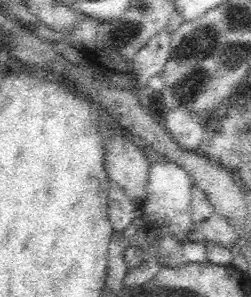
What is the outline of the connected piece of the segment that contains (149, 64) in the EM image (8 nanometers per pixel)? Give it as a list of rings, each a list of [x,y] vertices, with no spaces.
[[[162,30],[146,42],[134,56],[132,71],[136,75],[136,84],[132,87],[137,93],[144,91],[150,79],[161,75],[164,64],[170,58],[171,30]]]

